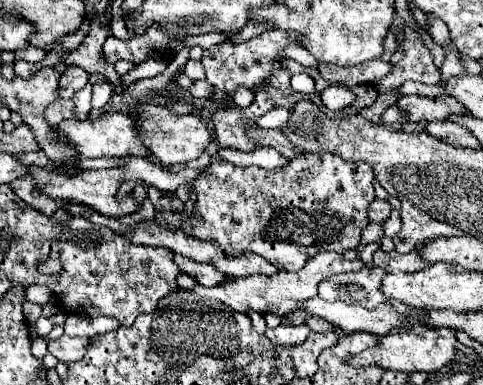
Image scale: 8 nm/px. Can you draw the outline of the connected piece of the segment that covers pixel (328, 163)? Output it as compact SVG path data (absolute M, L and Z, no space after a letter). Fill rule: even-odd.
M320 152L304 154L292 158L280 170L264 170L256 166L240 168L230 162L220 162L214 158L212 166L192 184L196 190L194 220L186 232L192 238L208 240L220 246L226 254L258 254L268 262L276 264L280 270L298 272L308 258L318 252L338 252L344 254L360 244L360 232L368 226L368 206L374 200L374 170L364 162L344 162L344 158Z

